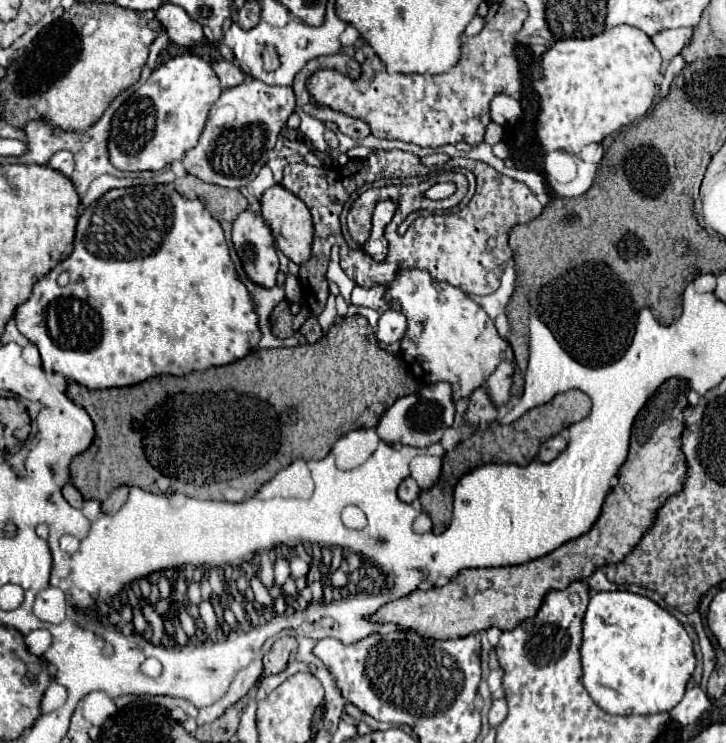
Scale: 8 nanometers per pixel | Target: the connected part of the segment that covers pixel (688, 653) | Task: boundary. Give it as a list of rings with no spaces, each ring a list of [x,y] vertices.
[[[601,591],[587,605],[581,641],[583,685],[591,699],[611,715],[655,715],[671,711],[683,697],[685,685],[695,669],[693,641],[683,625],[651,599],[631,591]]]

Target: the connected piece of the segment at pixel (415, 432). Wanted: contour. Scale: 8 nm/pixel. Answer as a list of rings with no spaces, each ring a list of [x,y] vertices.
[[[447,383],[427,385],[419,393],[397,399],[397,403],[393,403],[393,407],[389,407],[385,411],[385,415],[381,417],[375,431],[377,431],[379,439],[387,445],[403,443],[403,445],[411,445],[411,447],[429,447],[437,441],[441,441],[443,431],[447,427],[451,427],[453,413],[455,413],[455,405],[451,399],[451,387]]]

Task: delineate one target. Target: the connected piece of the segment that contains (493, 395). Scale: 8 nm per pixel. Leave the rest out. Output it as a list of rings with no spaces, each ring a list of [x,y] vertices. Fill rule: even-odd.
[[[503,361],[487,379],[485,391],[489,399],[493,401],[495,407],[503,407],[509,401],[509,389],[511,389],[511,375],[513,375],[513,365],[511,361]]]

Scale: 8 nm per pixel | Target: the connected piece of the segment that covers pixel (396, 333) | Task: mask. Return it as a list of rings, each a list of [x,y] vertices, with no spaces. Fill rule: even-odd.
[[[387,309],[381,317],[379,317],[379,327],[377,327],[377,339],[383,345],[391,345],[395,341],[401,341],[403,335],[407,331],[407,319],[401,311],[395,309]]]

